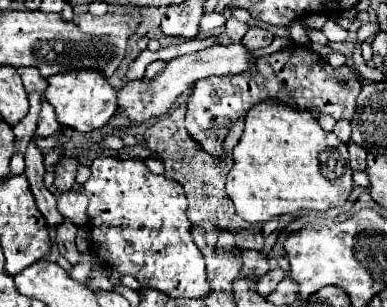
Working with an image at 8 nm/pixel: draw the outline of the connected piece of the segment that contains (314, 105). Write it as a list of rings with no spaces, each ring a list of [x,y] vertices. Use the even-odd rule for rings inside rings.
[[[293,46],[283,48],[275,54],[259,58],[257,66],[243,74],[227,74],[227,76],[211,76],[197,82],[197,90],[187,98],[187,116],[185,128],[189,134],[213,156],[221,156],[221,142],[229,130],[229,122],[247,114],[247,110],[265,100],[279,98],[289,102],[291,106],[311,110],[315,118],[323,114],[331,114],[335,120],[347,118],[351,120],[355,114],[355,100],[361,90],[359,78],[351,68],[333,68],[327,60],[317,56],[311,48]],[[339,80],[347,82],[347,88],[339,86]]]

